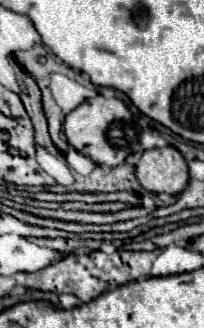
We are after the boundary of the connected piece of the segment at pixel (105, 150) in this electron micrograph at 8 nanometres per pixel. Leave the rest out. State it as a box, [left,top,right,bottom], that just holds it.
[63,95,141,167]

